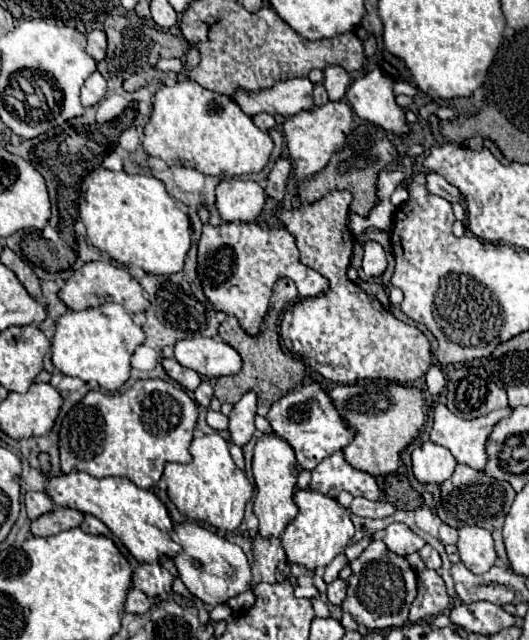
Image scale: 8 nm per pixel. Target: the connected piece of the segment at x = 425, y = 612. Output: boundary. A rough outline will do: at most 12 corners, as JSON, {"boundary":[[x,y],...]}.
{"boundary":[[434,570],[418,572],[408,620],[434,618],[452,600]]}

